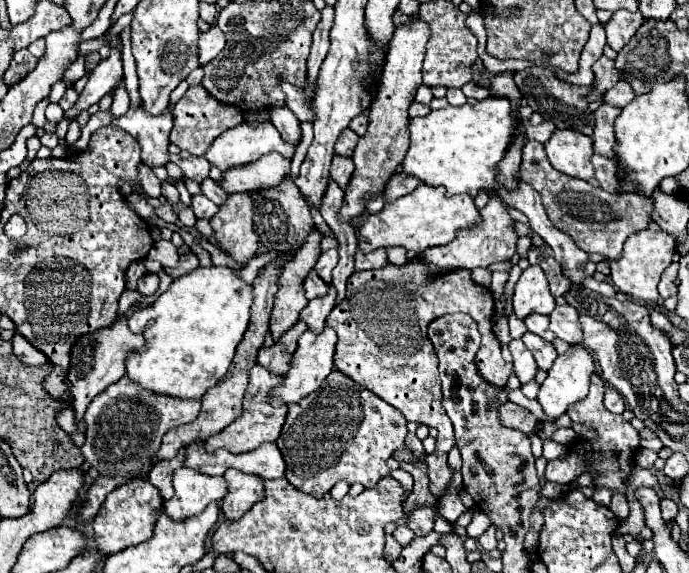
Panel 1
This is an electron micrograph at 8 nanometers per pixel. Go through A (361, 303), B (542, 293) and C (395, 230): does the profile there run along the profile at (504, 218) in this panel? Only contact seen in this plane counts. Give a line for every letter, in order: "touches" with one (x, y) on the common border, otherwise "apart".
A: touches (443, 271)
B: apart
C: touches (456, 234)

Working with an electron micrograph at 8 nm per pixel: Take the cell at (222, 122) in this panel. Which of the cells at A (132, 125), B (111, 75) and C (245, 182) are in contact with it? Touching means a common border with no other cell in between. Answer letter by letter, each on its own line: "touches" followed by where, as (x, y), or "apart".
A: touches (170, 130)
B: apart
C: apart

